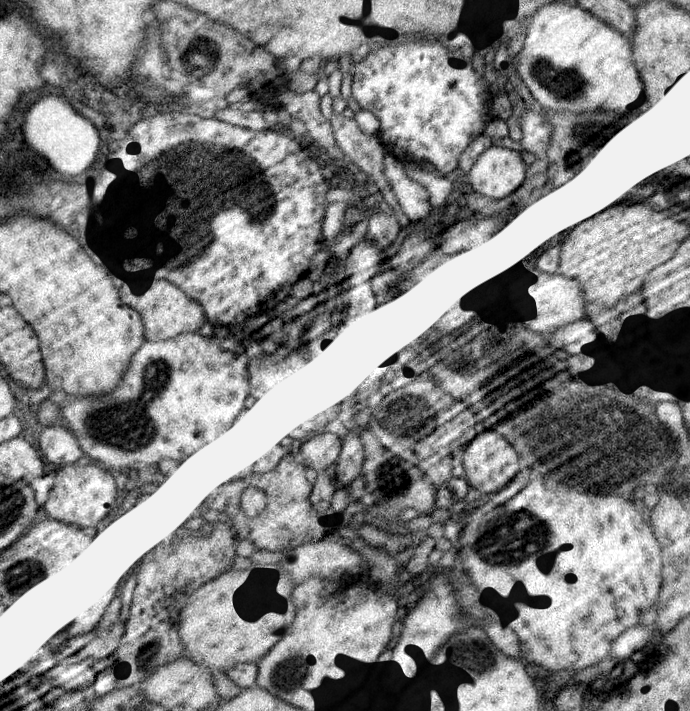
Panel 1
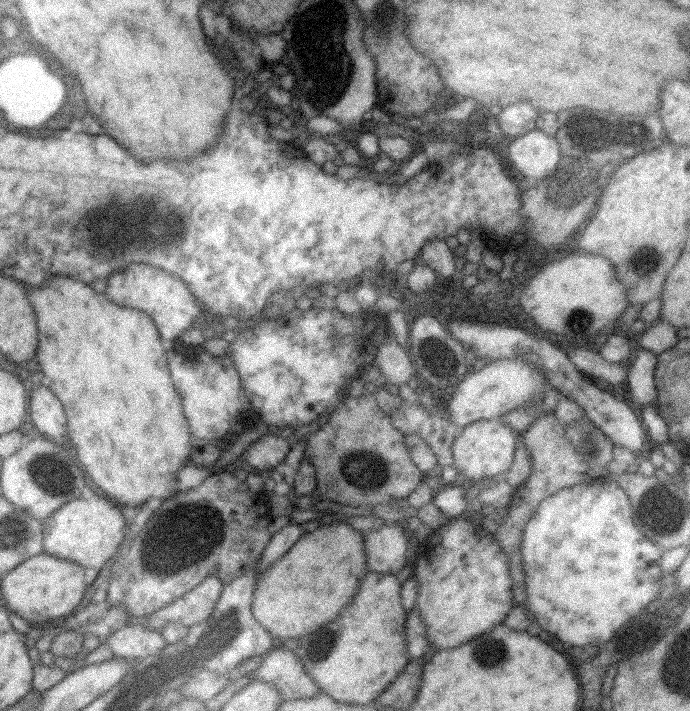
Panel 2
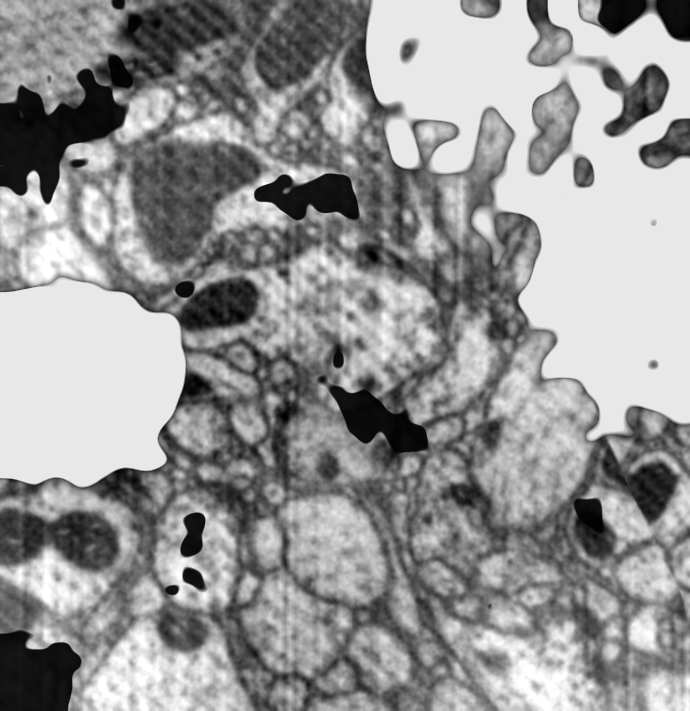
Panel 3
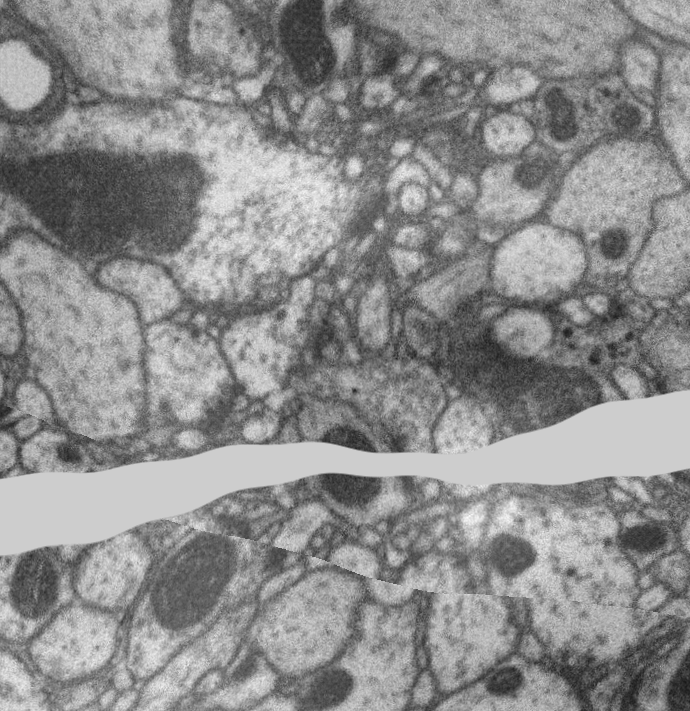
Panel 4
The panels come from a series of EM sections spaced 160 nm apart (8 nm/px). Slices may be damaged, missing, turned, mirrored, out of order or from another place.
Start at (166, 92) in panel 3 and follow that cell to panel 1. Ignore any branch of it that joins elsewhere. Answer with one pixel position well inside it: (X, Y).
(499, 171)

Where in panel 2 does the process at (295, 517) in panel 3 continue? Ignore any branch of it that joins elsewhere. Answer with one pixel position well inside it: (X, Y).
(316, 580)

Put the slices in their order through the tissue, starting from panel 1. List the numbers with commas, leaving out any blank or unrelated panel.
1, 4, 2, 3

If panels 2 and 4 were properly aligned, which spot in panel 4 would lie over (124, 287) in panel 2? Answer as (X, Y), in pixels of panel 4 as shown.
(104, 268)

